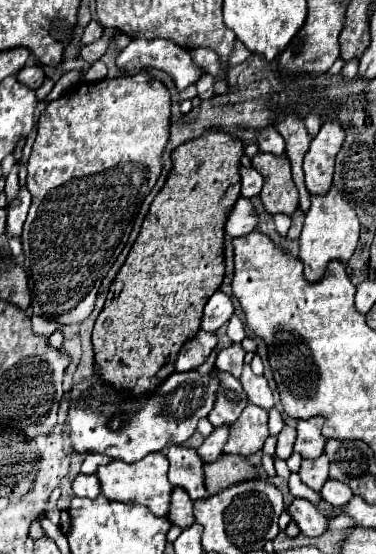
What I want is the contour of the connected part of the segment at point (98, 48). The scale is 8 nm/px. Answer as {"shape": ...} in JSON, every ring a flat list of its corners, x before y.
{"shape":[[104,29,104,37,102,37,102,39,98,39,96,43,84,45,84,47,80,49,80,59,88,61,88,63,98,61,98,59,100,59,100,55,106,51,106,43,108,43,108,39,110,39,114,33,116,33,114,29]]}

